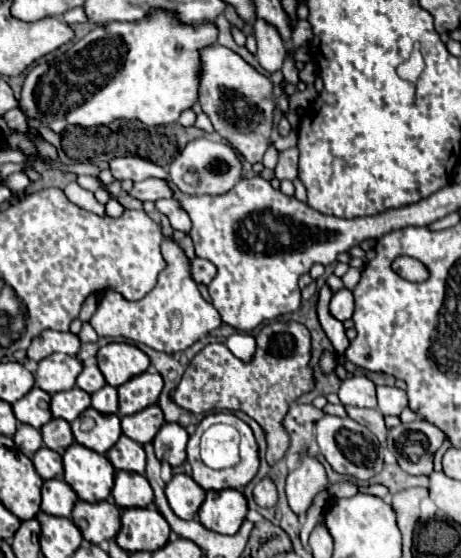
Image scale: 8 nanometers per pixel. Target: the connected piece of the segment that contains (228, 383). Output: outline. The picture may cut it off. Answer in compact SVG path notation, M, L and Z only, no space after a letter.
M273 322L261 328L261 332L255 336L257 340L257 350L251 358L251 362L243 362L239 358L235 358L231 354L231 350L223 344L207 344L187 366L179 386L173 392L173 400L193 412L193 414L203 414L209 410L241 410L247 416L251 416L265 432L265 440L267 440L267 462L273 466L275 462L279 462L291 440L289 434L283 428L283 418L287 416L289 408L297 402L297 398L305 392L311 392L315 388L315 374L309 366L311 362L311 334L307 330L307 326L299 324L299 322Z

